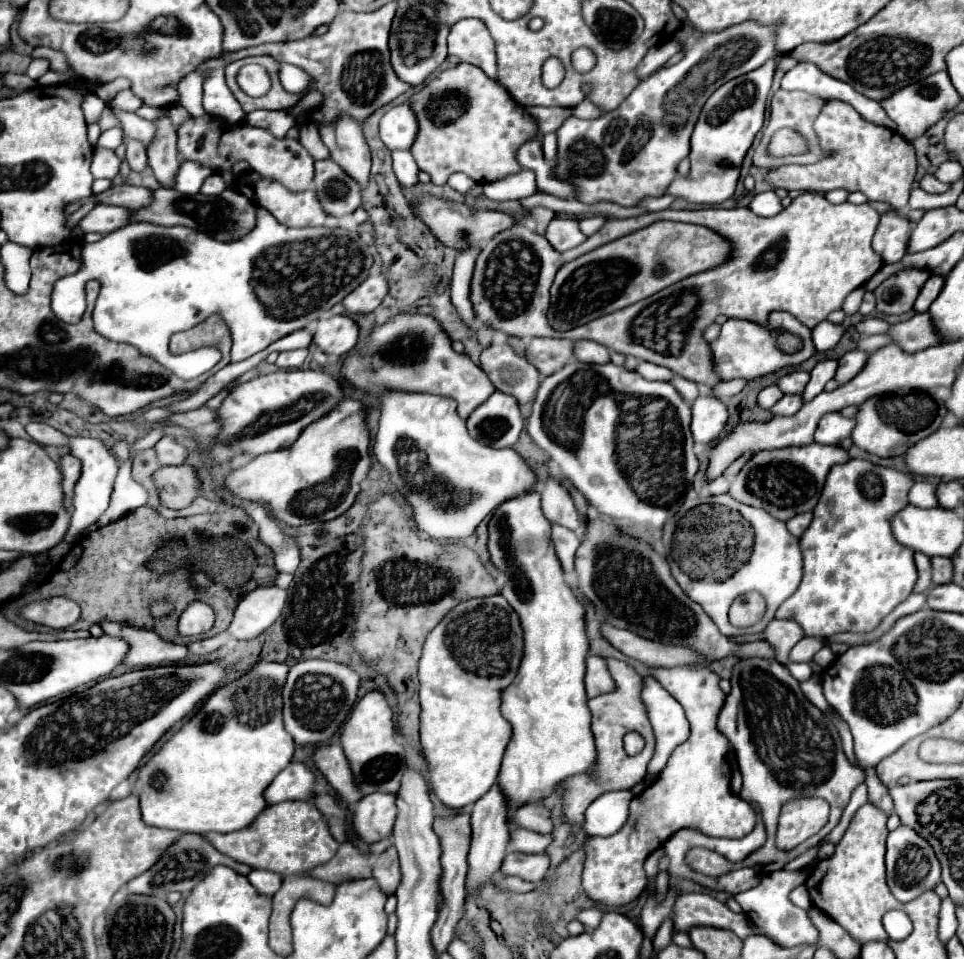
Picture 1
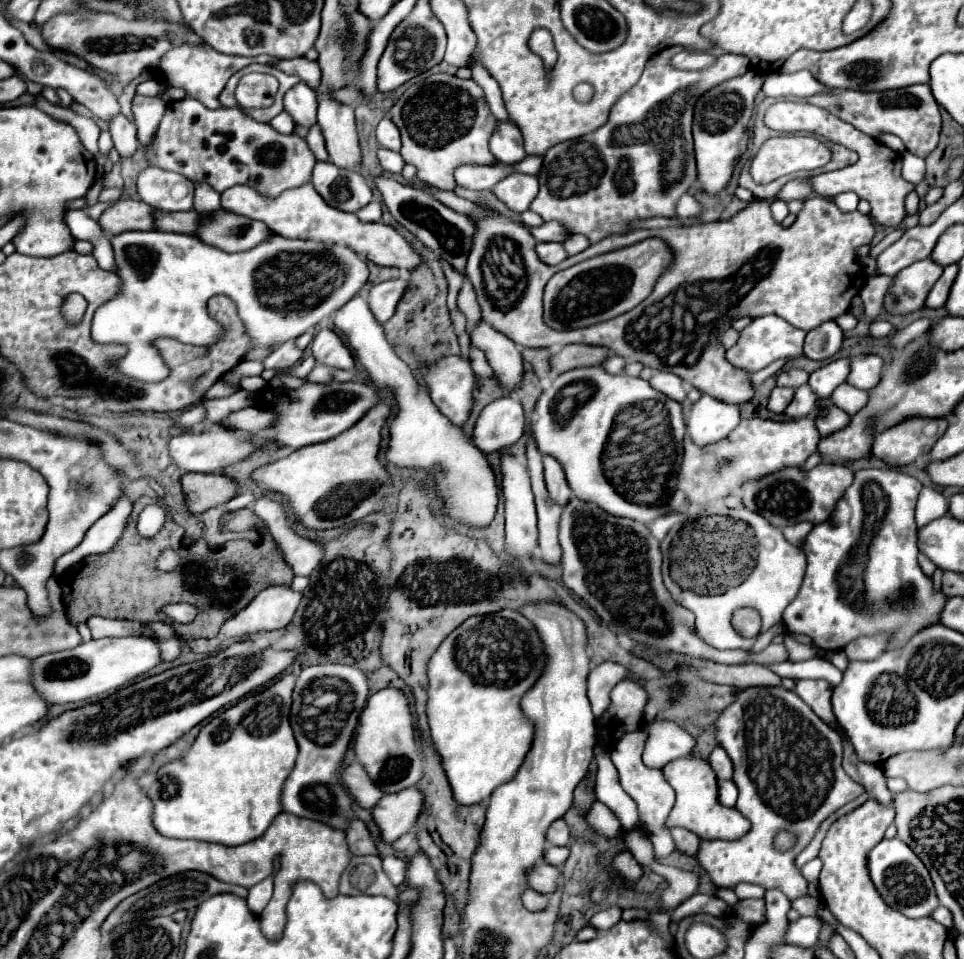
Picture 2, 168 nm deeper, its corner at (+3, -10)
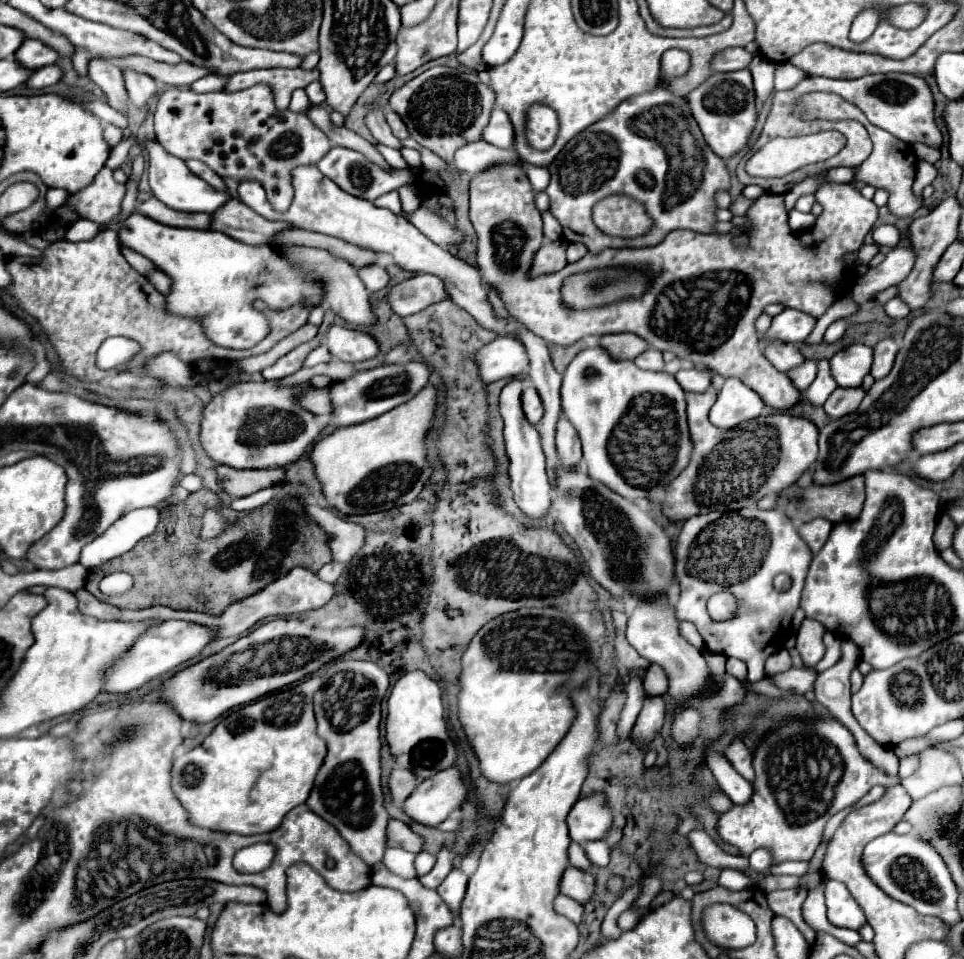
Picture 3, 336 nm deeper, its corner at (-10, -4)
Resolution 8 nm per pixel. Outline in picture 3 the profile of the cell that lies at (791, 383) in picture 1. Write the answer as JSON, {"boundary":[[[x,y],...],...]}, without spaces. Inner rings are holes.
{"boundary":[[[765,341],[763,343],[763,353],[773,363],[773,367],[783,371],[783,373],[797,367],[797,365],[801,365],[801,361],[805,361],[805,357],[799,353],[797,345],[793,345],[793,343]]]}

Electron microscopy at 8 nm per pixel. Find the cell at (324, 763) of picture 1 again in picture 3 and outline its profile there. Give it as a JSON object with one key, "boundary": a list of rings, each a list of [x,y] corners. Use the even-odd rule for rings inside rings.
{"boundary":[[[395,767],[391,771],[389,789],[391,789],[391,795],[393,795],[395,803],[403,805],[403,801],[413,793],[413,789],[417,789],[417,785],[419,785],[419,779],[417,779],[417,775],[409,773],[409,769]]]}

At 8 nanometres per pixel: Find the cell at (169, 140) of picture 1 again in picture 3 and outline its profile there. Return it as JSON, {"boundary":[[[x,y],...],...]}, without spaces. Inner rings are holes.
{"boundary":[[[127,69],[127,71],[123,71],[123,77],[125,77],[125,89],[129,93],[131,105],[143,107],[157,95],[157,85],[149,75]]]}

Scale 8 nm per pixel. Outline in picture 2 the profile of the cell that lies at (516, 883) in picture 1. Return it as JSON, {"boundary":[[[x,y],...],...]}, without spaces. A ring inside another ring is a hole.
{"boundary":[[[524,889],[522,891],[522,903],[526,905],[528,911],[542,911],[546,907],[546,895],[536,893],[534,889]]]}

